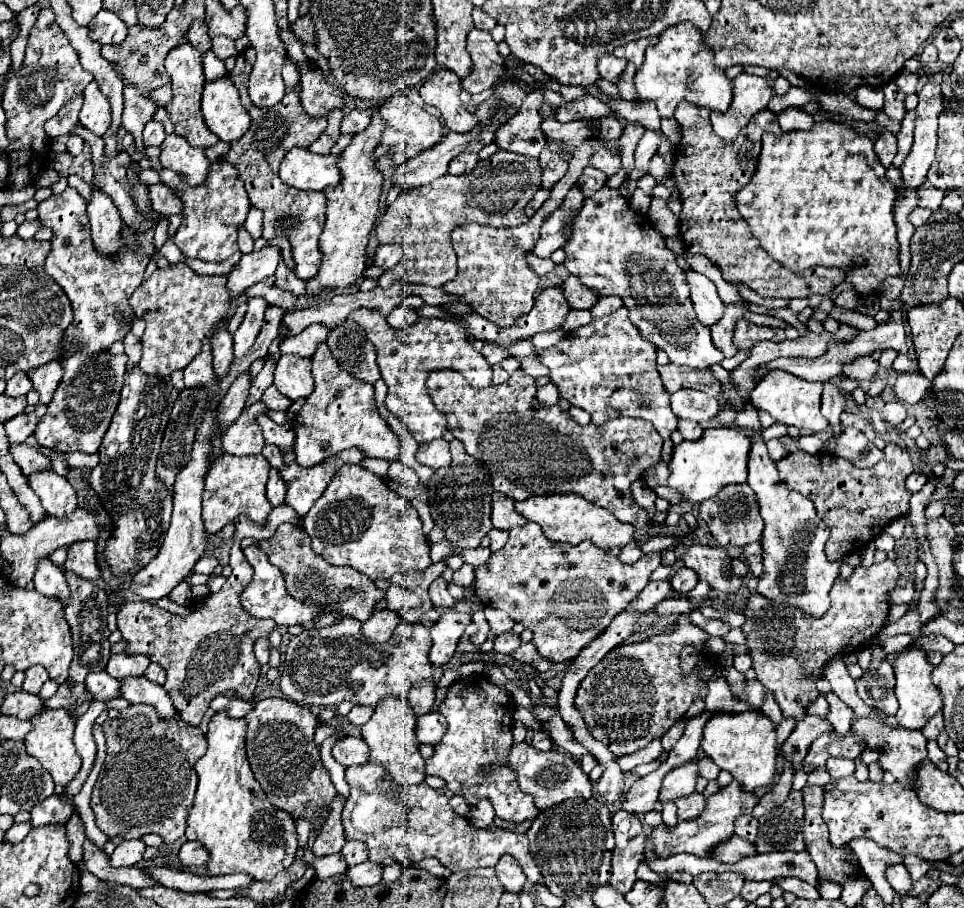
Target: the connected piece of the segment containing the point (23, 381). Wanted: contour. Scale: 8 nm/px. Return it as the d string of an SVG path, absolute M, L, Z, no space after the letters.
M17 372L9 382L7 382L7 390L5 394L7 396L25 396L29 390L31 390L31 380L27 378L25 372Z

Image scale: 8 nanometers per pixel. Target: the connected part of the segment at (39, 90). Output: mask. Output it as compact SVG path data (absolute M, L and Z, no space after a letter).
M43 8L29 32L23 70L19 78L15 76L7 82L3 96L3 110L7 114L7 136L11 138L11 144L7 148L11 188L33 184L39 172L49 164L49 158L45 156L49 138L43 130L43 124L53 118L67 100L83 94L85 86L91 80L93 76L81 68L77 52L73 52L73 46L69 44L69 38L61 32L61 28L57 28L53 10Z

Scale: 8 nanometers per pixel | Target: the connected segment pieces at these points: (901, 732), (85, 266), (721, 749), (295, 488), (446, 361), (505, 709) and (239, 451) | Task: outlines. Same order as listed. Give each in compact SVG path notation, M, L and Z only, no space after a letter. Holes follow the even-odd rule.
M871 708L869 716L863 718L853 718L851 720L851 732L855 736L861 736L865 740L867 750L877 750L879 752L879 766L883 772L891 772L899 784L903 784L909 790L915 790L915 774L917 774L917 764L927 758L927 738L923 736L921 730L905 730L905 728L895 728L891 724L885 724L881 718L887 716L879 708Z
M67 186L63 194L51 196L37 206L39 220L43 226L51 228L51 252L45 258L45 272L63 288L67 294L71 308L73 308L73 322L65 330L63 338L63 352L59 356L59 364L63 366L65 360L71 354L89 352L105 352L115 342L123 342L125 336L131 332L135 312L129 308L129 296L131 292L143 282L145 268L151 260L151 256L157 252L153 244L153 228L137 232L135 228L129 228L133 232L133 240L119 234L121 248L107 256L97 252L93 240L91 240L91 228L87 218L87 208L83 196Z
M749 710L739 714L715 714L703 730L701 750L721 768L733 774L733 778L745 788L753 792L755 788L765 788L773 782L775 776L775 756L777 756L777 740L773 722L761 712Z
M349 448L345 452L339 452L337 456L331 456L329 460L323 460L317 466L303 468L299 464L289 464L285 466L279 474L287 484L287 498L285 502L293 506L293 510L303 518L309 508L321 498L325 492L329 480L335 476L335 472L351 462L351 464L361 464L367 456L359 448Z
M355 308L347 320L357 322L365 328L367 340L375 346L377 352L377 366L389 388L385 406L389 412L393 412L405 422L405 428L413 434L413 438L419 444L437 440L447 432L445 414L437 410L425 386L431 372L449 368L461 372L467 378L467 382L477 390L491 386L491 366L487 364L483 354L477 352L475 346L467 340L465 328L451 320L419 318L415 326L395 330L385 322L383 314L373 308Z
M473 674L473 676L467 676L467 678L455 680L447 688L447 698L439 706L439 712L447 720L447 734L435 746L435 754L427 760L425 770L427 770L427 774L441 776L447 782L449 790L453 794L463 796L467 800L467 804L475 806L481 798L485 798L485 800L489 800L493 804L497 818L509 820L509 822L525 822L525 820L533 820L539 814L539 810L535 806L535 800L533 800L533 796L521 792L513 770L503 768L507 764L505 756L509 754L509 748L513 744L511 724L513 724L515 710L517 710L517 706L513 704L513 698L509 696L509 692L505 688L499 688L499 686L491 684L485 674ZM487 764L501 764L501 768L495 768L491 774L481 774L481 768L487 766Z
M262 401L247 406L241 416L229 424L229 428L221 436L221 450L233 456L249 456L259 454L265 440L261 434L261 428L255 422L255 416L266 413L269 410Z

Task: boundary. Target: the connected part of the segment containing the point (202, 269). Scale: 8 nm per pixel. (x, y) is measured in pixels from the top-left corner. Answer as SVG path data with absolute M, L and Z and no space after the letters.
M237 251L229 256L228 259L219 263L205 262L205 260L201 262L201 260L193 260L193 258L185 258L185 262L187 262L197 274L223 274L223 276L227 276L229 268L233 268L233 264L235 264L242 255L240 251Z

